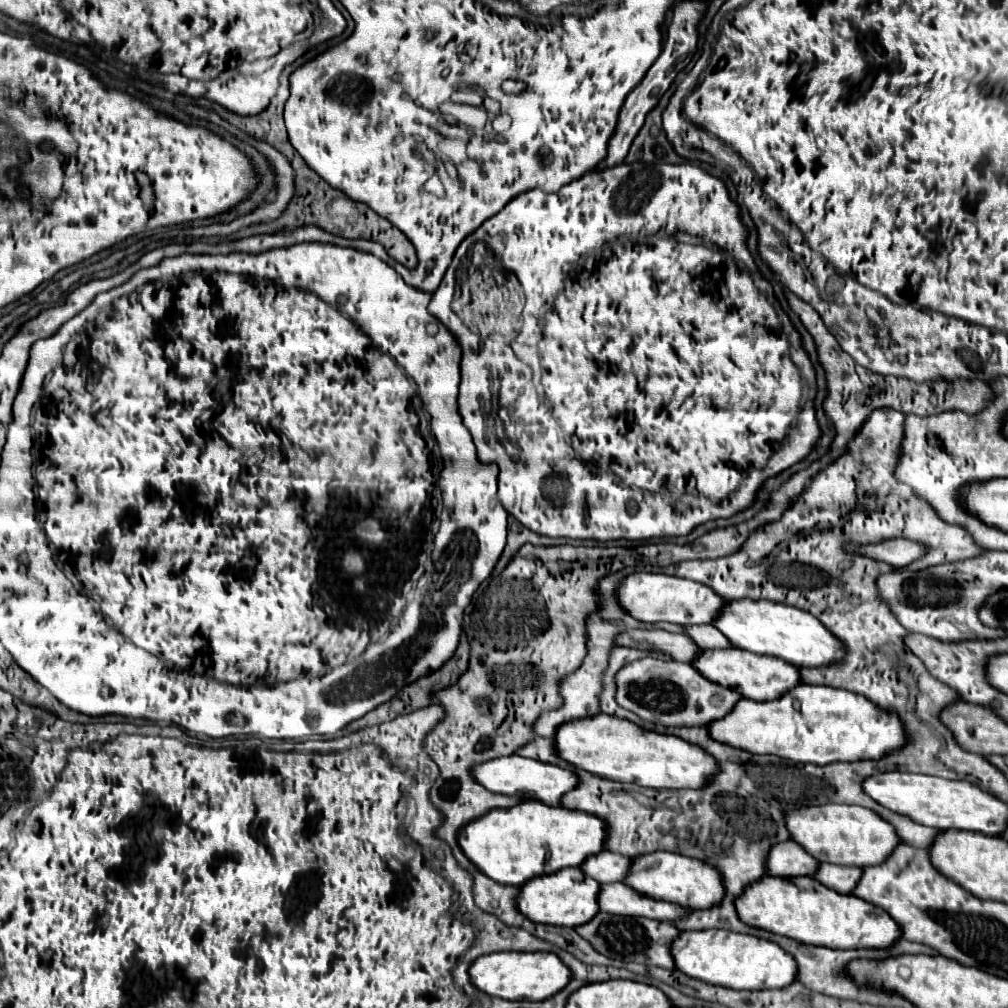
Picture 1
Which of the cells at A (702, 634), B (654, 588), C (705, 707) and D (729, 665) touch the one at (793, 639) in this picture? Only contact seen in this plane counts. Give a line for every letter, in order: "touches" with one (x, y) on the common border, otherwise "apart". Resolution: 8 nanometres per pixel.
A: touches (723, 634)
B: touches (719, 612)
C: apart
D: touches (767, 655)

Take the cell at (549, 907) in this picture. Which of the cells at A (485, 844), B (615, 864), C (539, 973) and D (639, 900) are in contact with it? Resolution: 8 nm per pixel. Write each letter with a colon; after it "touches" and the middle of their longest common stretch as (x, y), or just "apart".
A: touches (550, 873)
B: touches (589, 875)
C: apart
D: touches (597, 898)

